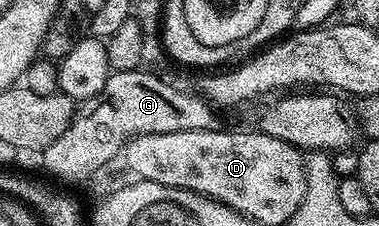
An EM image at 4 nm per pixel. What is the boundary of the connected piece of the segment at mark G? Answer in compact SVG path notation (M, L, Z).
M144 68L110 72L103 91L76 106L73 121L48 147L40 150L39 165L50 178L61 181L85 181L97 173L126 143L142 133L178 133L192 129L212 129L218 124L214 106L196 92L188 93Z

